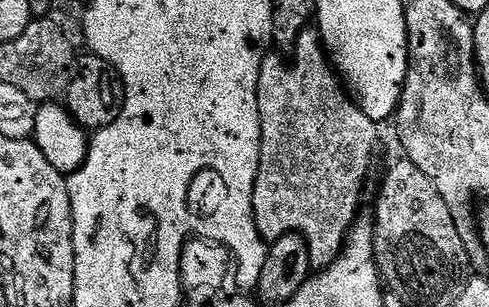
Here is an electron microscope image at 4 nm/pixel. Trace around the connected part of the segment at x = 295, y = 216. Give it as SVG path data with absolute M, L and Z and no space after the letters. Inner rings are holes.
M309 25L298 37L295 47L291 48L292 60L287 63L280 55L265 54L262 69L258 73L258 113L260 114L260 160L258 161L258 177L254 181L254 209L252 216L256 222L258 233L265 241L275 241L284 235L300 235L310 249L310 261L313 268L323 269L340 256L344 249L344 241L349 231L356 226L361 214L360 202L364 199L364 186L368 183L368 174L372 171L372 154L376 151L376 131L378 124L370 121L362 109L352 102L351 95L344 90L320 38L319 30Z

